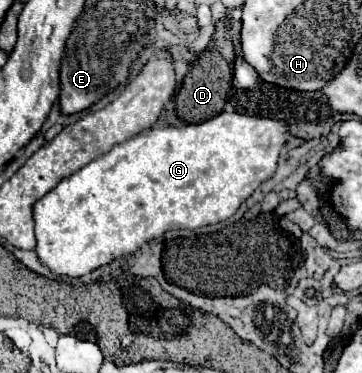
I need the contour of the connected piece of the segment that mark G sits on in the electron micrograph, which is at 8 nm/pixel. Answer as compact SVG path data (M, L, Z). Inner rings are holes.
M220 113L204 123L196 123L196 125L184 125L184 127L154 127L154 129L148 129L148 131L142 131L140 135L112 147L112 151L108 151L106 155L98 157L96 161L92 161L90 165L82 167L80 171L76 171L74 175L62 179L50 193L46 193L42 199L38 199L32 207L32 213L34 213L34 233L36 233L36 255L38 255L38 261L48 267L54 275L58 277L84 277L88 273L92 273L94 269L102 267L102 265L108 265L112 263L114 259L120 259L120 257L128 257L132 253L136 253L144 243L164 235L166 231L172 231L172 229L198 229L198 227L204 227L204 225L212 225L212 223L220 223L228 217L232 217L236 213L236 209L240 207L242 201L246 201L254 189L258 189L258 185L262 181L266 181L268 177L274 175L276 171L276 161L278 161L278 153L280 153L280 147L284 147L288 139L288 125L282 123L282 121L274 121L274 119L268 119L268 117L250 117L250 115L242 115L242 113Z

